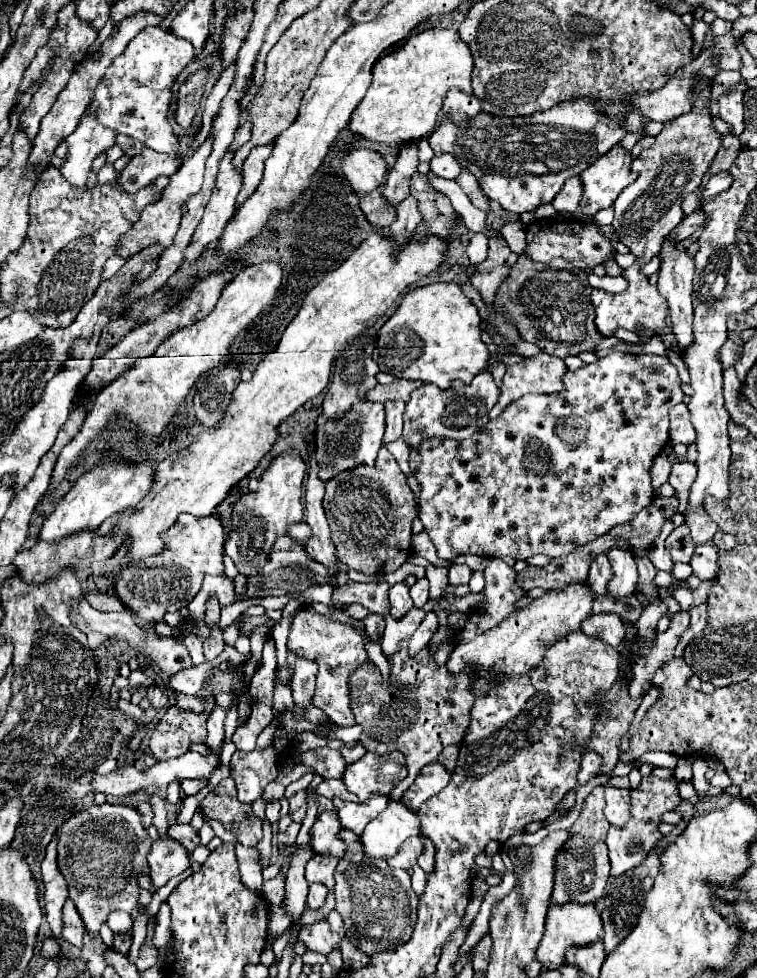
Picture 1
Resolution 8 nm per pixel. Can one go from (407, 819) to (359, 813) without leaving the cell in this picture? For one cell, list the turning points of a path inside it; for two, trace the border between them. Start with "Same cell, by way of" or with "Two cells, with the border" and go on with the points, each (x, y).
Two cells, with the border (360, 835), (365, 831), (367, 824), (369, 824), (369, 822), (371, 822), (373, 818), (376, 818), (383, 810), (385, 810), (388, 804), (389, 796)

